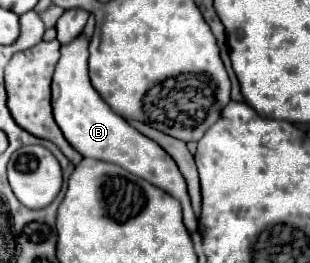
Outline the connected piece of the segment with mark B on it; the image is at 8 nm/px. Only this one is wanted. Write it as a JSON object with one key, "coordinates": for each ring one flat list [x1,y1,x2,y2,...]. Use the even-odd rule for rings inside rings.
{"coordinates":[[78,34,68,46,60,48,60,60,56,64,56,72,52,78,52,108,54,118,64,132,66,140,88,158,104,160,126,168,128,172,152,182,156,188,162,188,182,204,184,226,190,234,198,232,198,222,194,210,190,206,190,196,186,190,186,180,178,170,174,158,154,140,140,134,134,126,130,126,122,116,118,116,90,84,88,78,88,40,84,34]]}

